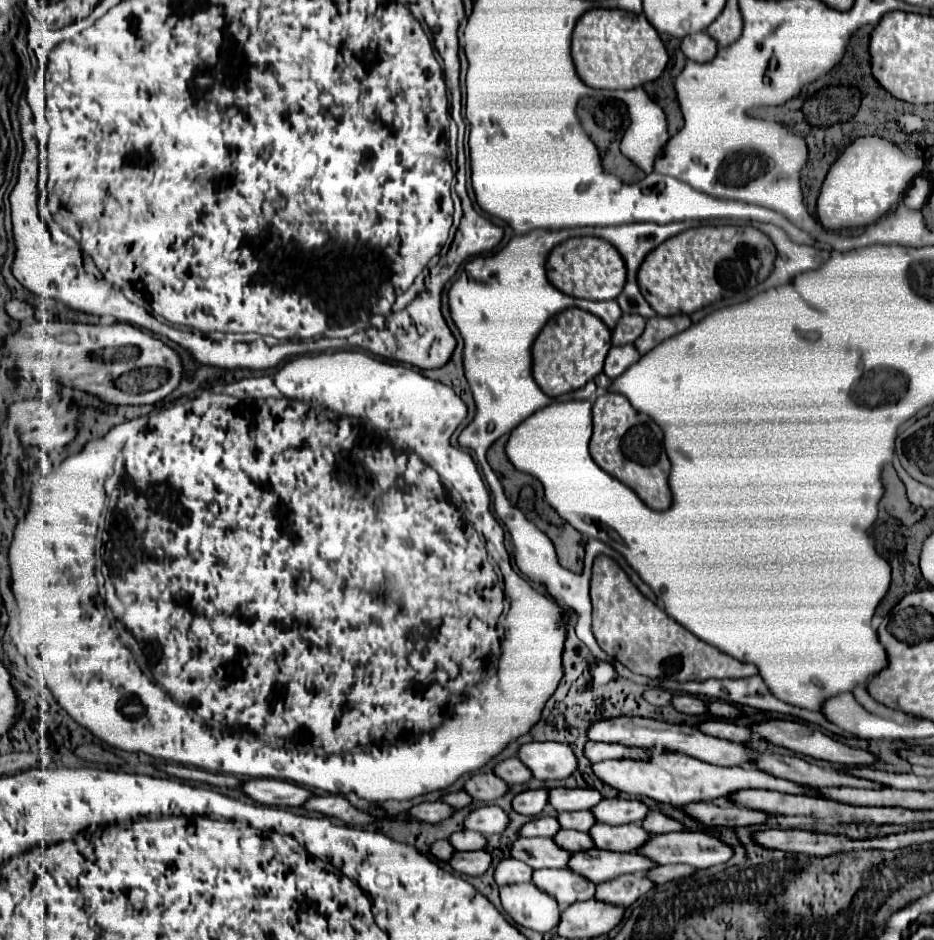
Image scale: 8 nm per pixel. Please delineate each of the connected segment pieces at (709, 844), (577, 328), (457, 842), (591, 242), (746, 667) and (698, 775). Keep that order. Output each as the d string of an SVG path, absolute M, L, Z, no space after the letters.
M705 832L657 834L641 848L657 864L689 864L693 868L709 868L725 864L733 856L733 848Z
M569 308L553 316L547 322L547 326L539 332L531 350L533 378L539 384L539 388L551 398L579 390L587 382L591 382L597 374L603 372L603 362L609 348L611 348L611 330L603 324L603 320L587 310Z
M461 830L455 832L449 842L455 846L455 850L483 850L487 848L487 838L479 832L471 832L471 830Z
M595 236L569 238L555 246L547 258L547 272L557 290L585 300L615 300L623 292L627 280L627 266L621 254L613 248L613 244Z
M609 556L595 558L593 578L591 578L591 602L593 602L593 632L597 638L597 644L603 648L605 654L619 660L623 666L627 666L635 674L643 674L649 678L671 678L677 682L697 680L699 676L701 680L709 680L709 678L749 678L757 674L757 668L753 664L739 662L733 656L717 650L715 646L705 644L703 640L695 638L695 634L685 630L681 624L671 620L657 604L653 604L649 598L645 598L637 590L637 586L629 580L623 568Z
M665 754L665 756L653 756L649 762L637 762L637 760L605 760L593 764L593 772L597 778L601 778L605 784L633 794L633 796L649 796L653 800L667 798L665 804L685 806L691 802L707 802L719 796L731 796L733 792L747 790L747 788L761 788L761 790L777 790L787 794L805 794L801 788L809 788L807 784L791 782L791 780L779 780L773 774L767 774L759 770L757 766L713 766L703 760L695 760L685 754Z

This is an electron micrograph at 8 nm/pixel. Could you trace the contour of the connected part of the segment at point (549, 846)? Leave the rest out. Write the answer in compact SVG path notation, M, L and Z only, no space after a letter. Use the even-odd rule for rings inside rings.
M519 838L511 856L531 868L567 868L571 852L559 848L553 838Z

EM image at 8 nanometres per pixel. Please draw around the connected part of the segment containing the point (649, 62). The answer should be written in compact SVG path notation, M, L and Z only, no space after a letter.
M593 8L579 18L573 30L571 56L579 78L591 88L605 90L629 90L655 82L669 62L663 40L643 14L605 8Z

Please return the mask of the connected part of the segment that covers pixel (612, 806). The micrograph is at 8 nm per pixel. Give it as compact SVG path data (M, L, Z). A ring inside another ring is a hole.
M609 798L601 800L593 808L597 822L605 824L627 824L627 822L641 822L647 814L649 808L641 800L625 800L625 798Z

